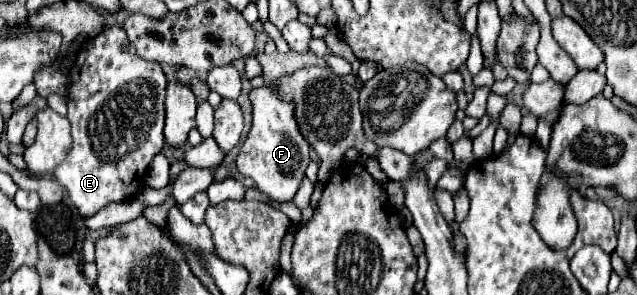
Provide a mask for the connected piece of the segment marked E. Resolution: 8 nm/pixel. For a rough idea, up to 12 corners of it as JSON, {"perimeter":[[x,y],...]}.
{"perimeter":[[122,28],[70,70],[56,180],[82,216],[164,148],[166,76]]}

